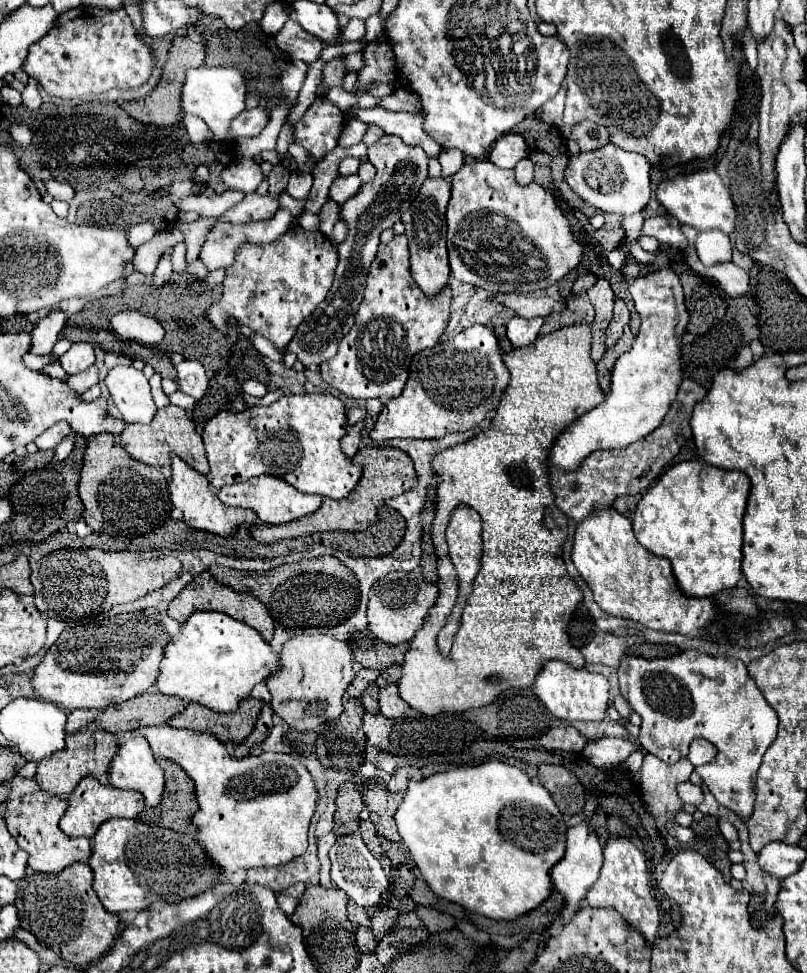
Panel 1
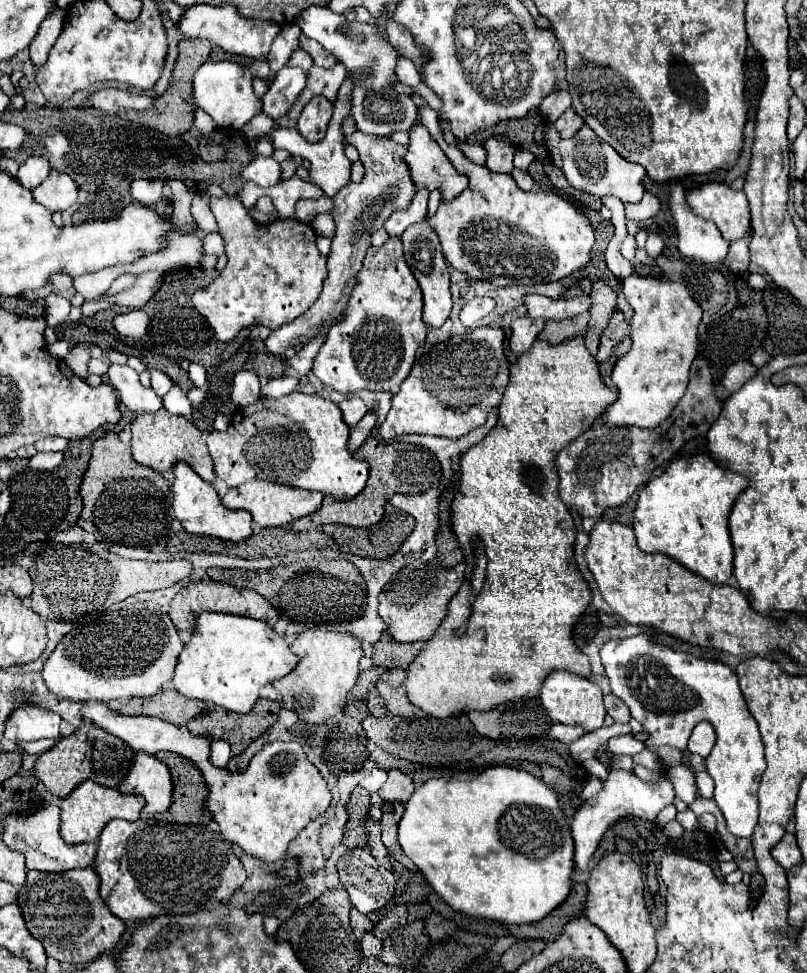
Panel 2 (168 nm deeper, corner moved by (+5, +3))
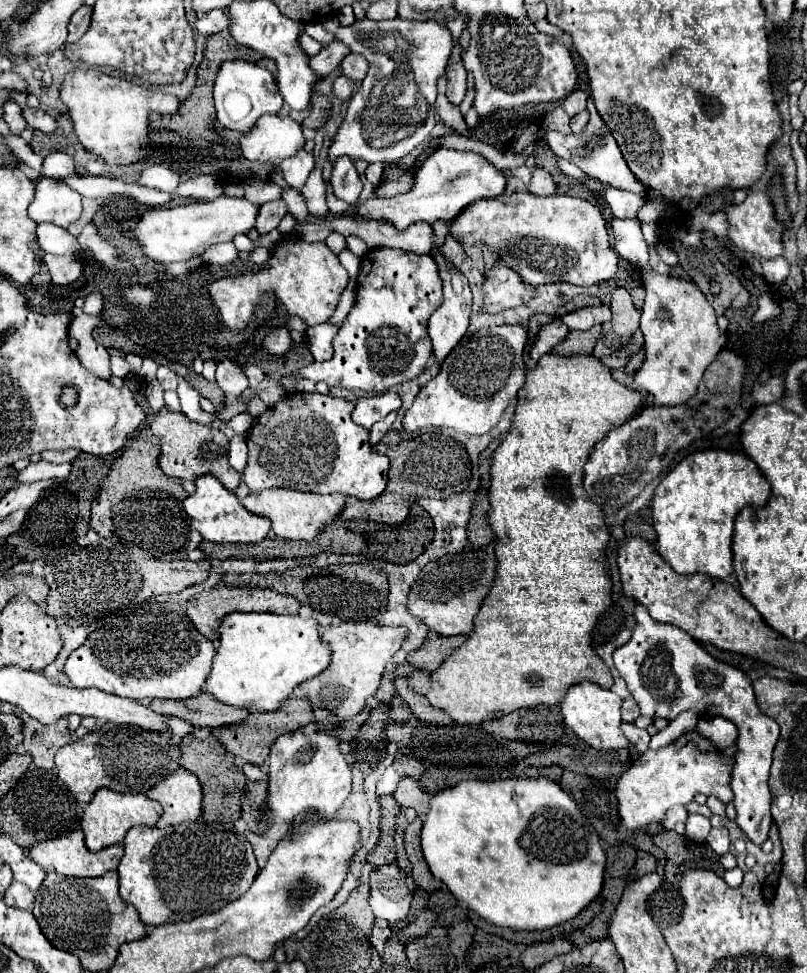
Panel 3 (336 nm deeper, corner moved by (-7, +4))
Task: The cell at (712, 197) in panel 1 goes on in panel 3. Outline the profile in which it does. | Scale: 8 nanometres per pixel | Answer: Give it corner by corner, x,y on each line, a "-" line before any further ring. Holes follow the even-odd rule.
749,192
743,204
727,208
727,216
729,216
729,236
737,248
753,252
761,258
777,258
783,254
783,240
781,240
783,226
775,218
773,200
769,198
769,194

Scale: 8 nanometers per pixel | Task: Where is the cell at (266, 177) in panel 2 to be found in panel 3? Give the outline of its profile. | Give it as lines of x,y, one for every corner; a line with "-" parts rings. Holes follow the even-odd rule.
299,150
297,156
287,158
285,162
281,162
281,170
283,170
283,178
287,180
287,184
295,190
301,190
305,180
309,178
311,170
315,166
315,158
311,152

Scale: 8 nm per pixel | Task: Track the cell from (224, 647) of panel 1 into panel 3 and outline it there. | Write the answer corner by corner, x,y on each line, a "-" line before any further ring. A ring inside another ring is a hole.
229,614
221,628
219,652
205,682
205,692
237,708
271,712
291,696
295,686
329,666
329,646
321,642
317,620
281,614

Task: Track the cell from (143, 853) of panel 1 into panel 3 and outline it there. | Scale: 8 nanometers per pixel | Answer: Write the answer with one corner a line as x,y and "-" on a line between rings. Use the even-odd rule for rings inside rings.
201,820
163,830
133,826
123,844
125,854
117,868
121,898
137,908
147,926
217,912
243,896
259,872
249,840
235,826
213,826

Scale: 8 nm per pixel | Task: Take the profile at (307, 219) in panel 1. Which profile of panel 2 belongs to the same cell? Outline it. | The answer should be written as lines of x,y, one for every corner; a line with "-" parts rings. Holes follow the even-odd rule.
361,131
353,135
345,135
345,143
355,145
355,149
359,151
359,159
365,165
365,177
359,183
347,183
337,195
331,197
333,201
331,217
337,225
337,231
331,241
331,253
327,257
329,275
325,279
325,287
319,299
305,315
297,317
293,323
279,327
277,331
271,331
265,345
273,355
283,355
291,347
309,343
321,331
329,331
333,323
343,319
345,305
349,303
349,295
361,271
361,263
365,259
367,249
371,247
373,231
381,229
391,213
407,209
411,205
413,195
417,193
415,191
417,187
413,187
413,177
409,175
409,165
405,163
405,153
407,153
405,145
399,145
393,139
379,139
377,135
365,135

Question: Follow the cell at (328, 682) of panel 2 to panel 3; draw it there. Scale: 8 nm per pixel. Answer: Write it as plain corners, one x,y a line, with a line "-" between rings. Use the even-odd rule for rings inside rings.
343,622
339,626
331,626
323,632
323,642
329,644
333,652
329,670
323,670
319,676
303,682
301,688
307,692
311,704
325,708
339,718
353,718
365,708
365,700
377,692
385,664
401,648
405,638
405,628
379,626
373,622

